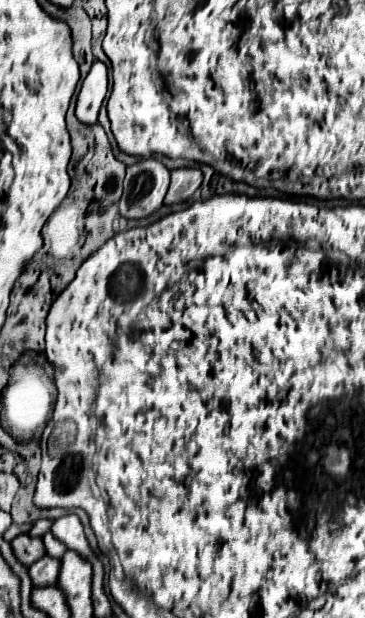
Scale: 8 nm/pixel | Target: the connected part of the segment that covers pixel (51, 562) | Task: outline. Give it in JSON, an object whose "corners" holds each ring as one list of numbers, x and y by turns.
{"corners":[[40,558,30,566,30,576,36,586,48,586,54,584,60,572,60,560,58,558]]}

